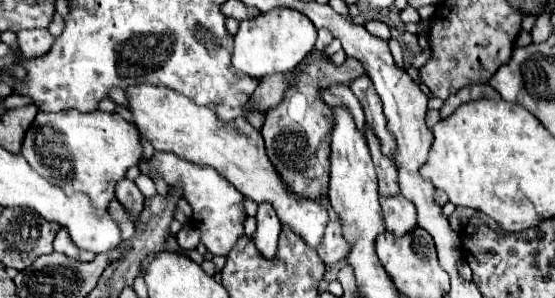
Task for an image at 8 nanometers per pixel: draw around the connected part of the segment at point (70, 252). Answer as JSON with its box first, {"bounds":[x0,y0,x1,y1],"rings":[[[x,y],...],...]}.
{"bounds":[54,227,94,261],"rings":[[[64,227],[58,231],[58,235],[56,235],[56,239],[54,239],[54,251],[64,253],[64,255],[68,255],[68,257],[74,259],[74,261],[92,261],[92,259],[94,259],[92,253],[80,251],[80,249],[70,241],[70,235],[68,235],[68,231],[66,231]]]}

